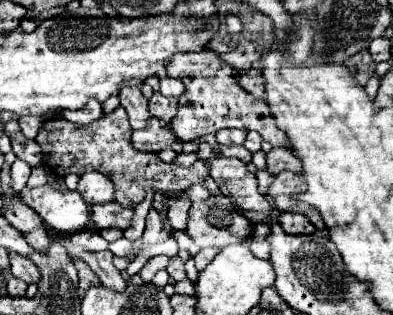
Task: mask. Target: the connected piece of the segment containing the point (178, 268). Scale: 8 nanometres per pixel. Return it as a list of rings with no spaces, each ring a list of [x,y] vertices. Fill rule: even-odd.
[[[172,257],[168,267],[166,267],[168,275],[174,279],[174,281],[180,281],[180,279],[186,279],[186,271],[184,271],[184,261],[180,257]]]

